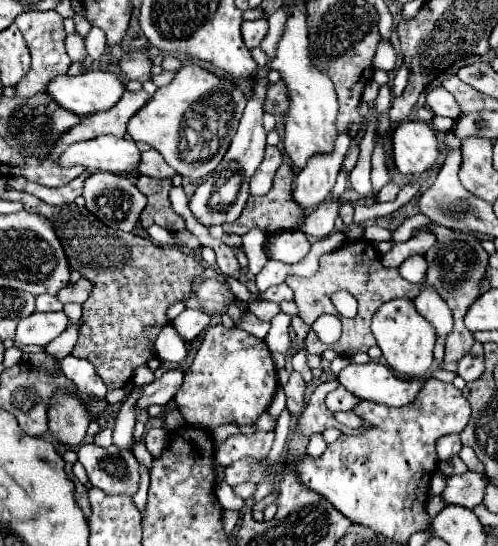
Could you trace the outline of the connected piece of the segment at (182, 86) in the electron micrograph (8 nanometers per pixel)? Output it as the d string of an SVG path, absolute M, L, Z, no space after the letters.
M184 64L176 72L176 78L168 86L158 88L156 94L150 98L150 102L142 110L138 110L138 114L134 114L134 118L130 118L128 134L132 136L134 142L146 142L154 150L158 150L164 156L164 160L180 176L200 180L202 176L212 174L216 170L216 166L220 164L220 160L224 158L224 154L230 146L230 140L238 128L238 122L242 118L244 106L246 106L246 98L232 80L216 78L214 74L206 72L204 68L200 68L196 64Z

